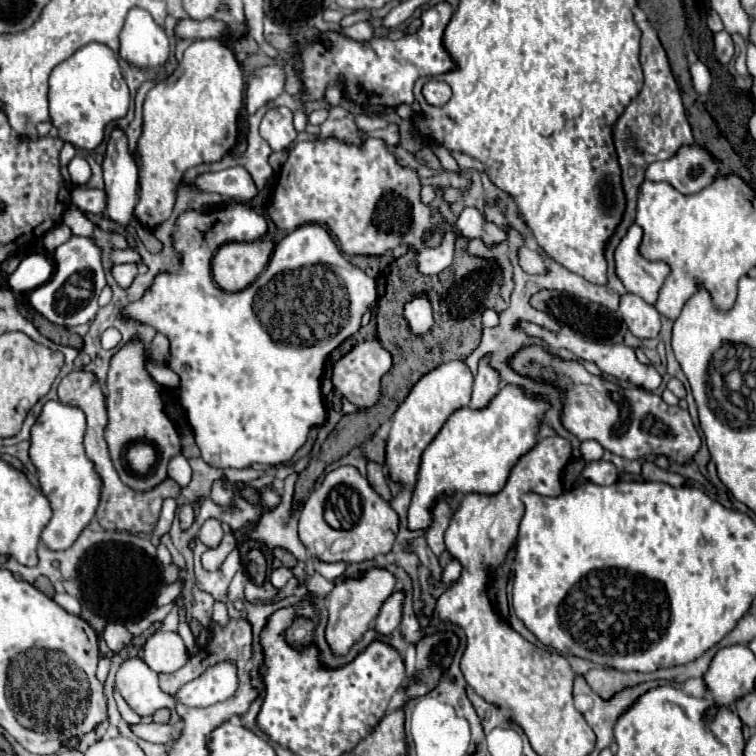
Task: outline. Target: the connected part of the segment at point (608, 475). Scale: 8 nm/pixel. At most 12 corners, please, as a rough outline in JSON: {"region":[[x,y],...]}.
{"region":[[588,462],[582,476],[610,486],[618,480],[612,462]]}

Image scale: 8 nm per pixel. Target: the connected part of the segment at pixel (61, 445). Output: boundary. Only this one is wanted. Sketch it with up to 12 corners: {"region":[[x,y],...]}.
{"region":[[48,400],[30,458],[54,512],[42,542],[66,550],[94,518],[102,478],[84,412]]}

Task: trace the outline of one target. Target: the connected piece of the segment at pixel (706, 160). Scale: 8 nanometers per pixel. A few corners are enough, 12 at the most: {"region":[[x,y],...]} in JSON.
{"region":[[684,144],[654,162],[646,178],[694,194],[716,180],[720,162]]}

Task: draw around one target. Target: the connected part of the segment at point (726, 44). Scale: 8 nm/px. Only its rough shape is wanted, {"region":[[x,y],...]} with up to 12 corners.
{"region":[[726,30],[714,34],[716,58],[728,64],[734,42]]}

